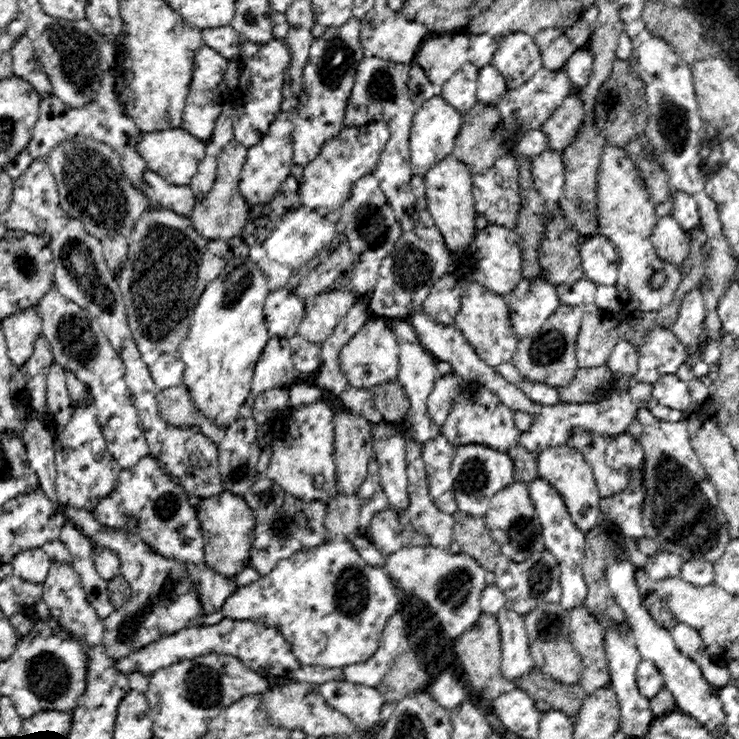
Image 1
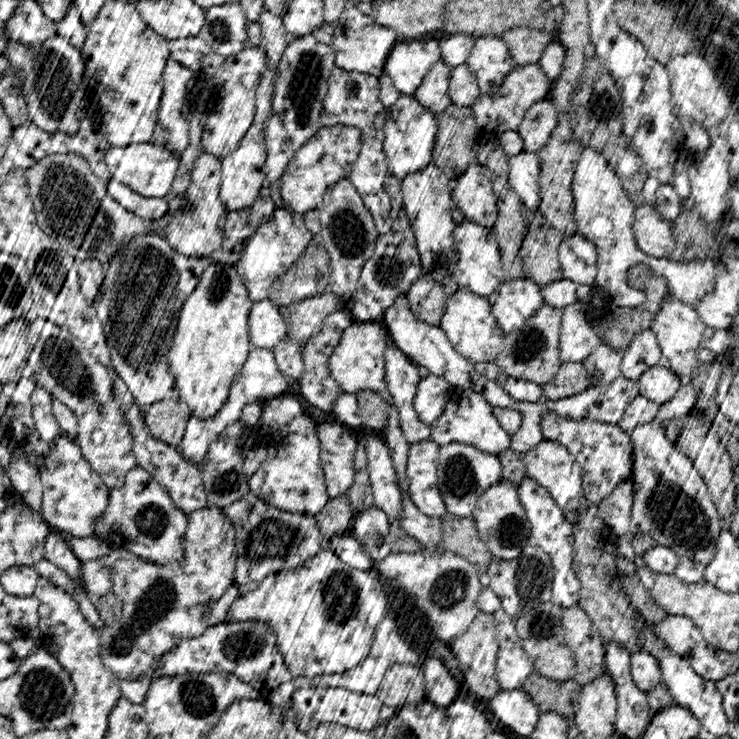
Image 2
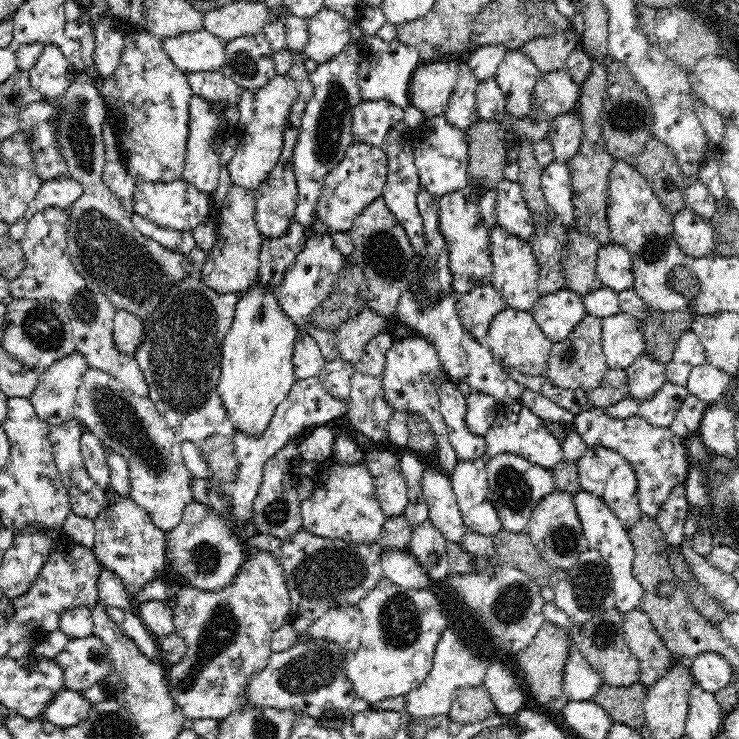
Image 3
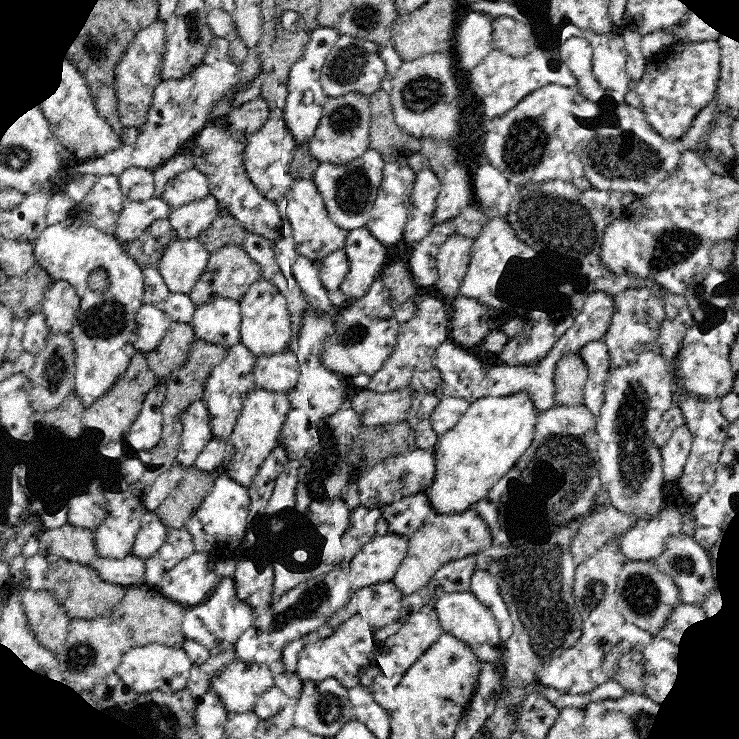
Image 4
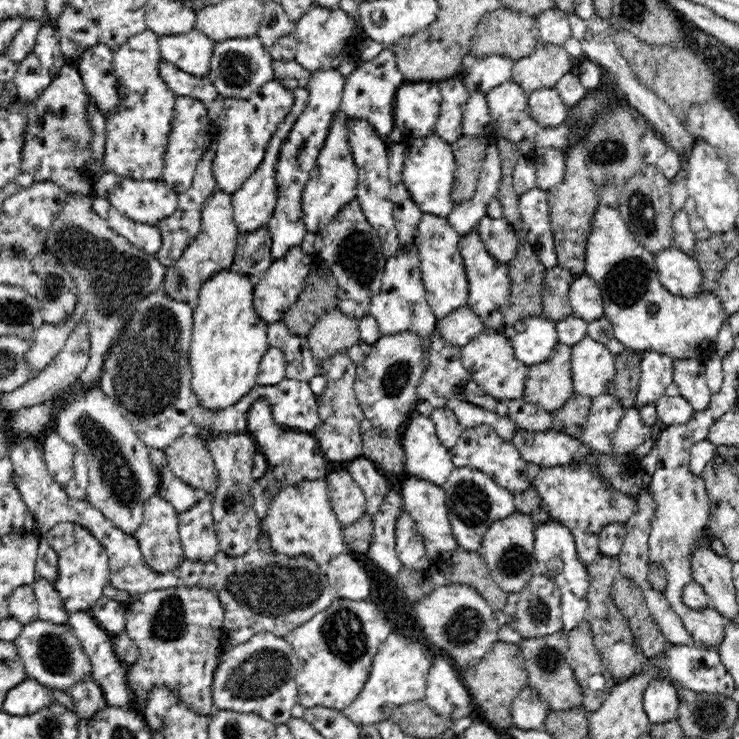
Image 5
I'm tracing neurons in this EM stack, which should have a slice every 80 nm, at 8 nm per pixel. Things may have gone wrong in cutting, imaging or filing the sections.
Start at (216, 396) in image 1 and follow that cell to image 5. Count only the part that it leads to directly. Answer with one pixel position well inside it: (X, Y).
(229, 340)

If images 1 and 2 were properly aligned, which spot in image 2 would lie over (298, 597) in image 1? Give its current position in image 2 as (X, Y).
(291, 605)

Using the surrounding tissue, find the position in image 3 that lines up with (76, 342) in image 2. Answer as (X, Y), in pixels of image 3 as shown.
(122, 383)

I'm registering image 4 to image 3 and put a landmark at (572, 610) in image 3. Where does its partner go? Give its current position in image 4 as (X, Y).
(375, 54)

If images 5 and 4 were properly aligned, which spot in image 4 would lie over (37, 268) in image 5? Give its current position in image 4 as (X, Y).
(596, 621)

